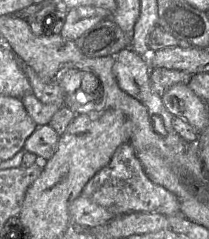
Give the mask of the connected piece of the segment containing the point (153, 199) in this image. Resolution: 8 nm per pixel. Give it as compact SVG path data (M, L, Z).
M128 142L115 150L108 165L88 181L80 195L106 208L115 217L133 212L157 212L165 216L180 213L180 203L176 195L149 179L134 148Z

